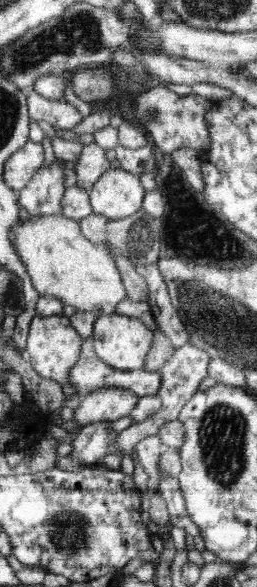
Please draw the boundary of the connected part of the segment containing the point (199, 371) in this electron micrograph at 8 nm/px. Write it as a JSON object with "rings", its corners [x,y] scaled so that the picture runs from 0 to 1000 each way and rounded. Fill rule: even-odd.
{"rings":[[[747,584],[716,586],[708,591],[681,595],[669,608],[623,629],[630,659],[623,659],[623,668],[611,673],[623,675],[634,685],[626,697],[553,721],[514,722],[498,731],[482,731],[463,738],[447,753],[451,763],[514,775],[521,761],[553,748],[619,739],[619,733],[654,717],[689,716],[696,702],[724,692],[728,683],[774,666],[770,659],[778,659],[786,646],[802,646],[802,641],[809,641],[809,625],[817,625],[817,612],[825,610],[809,600]]]}

